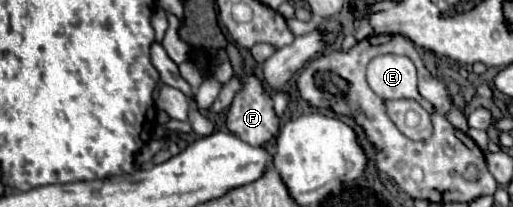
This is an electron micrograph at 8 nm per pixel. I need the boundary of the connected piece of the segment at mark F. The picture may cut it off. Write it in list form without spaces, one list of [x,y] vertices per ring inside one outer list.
[[[249,76],[227,112],[227,128],[251,146],[271,142],[279,132],[273,100],[257,76]]]

